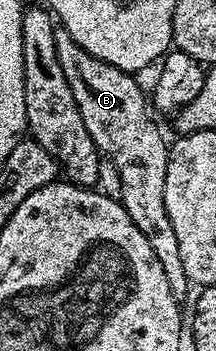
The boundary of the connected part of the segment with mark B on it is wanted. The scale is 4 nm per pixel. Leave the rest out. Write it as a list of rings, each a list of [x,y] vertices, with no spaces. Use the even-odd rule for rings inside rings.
[[[56,29],[56,54],[60,56],[60,68],[64,68],[64,78],[68,80],[68,88],[72,88],[72,96],[76,96],[76,104],[80,108],[80,116],[84,116],[84,128],[88,128],[88,136],[96,144],[99,155],[111,158],[116,164],[116,172],[120,172],[122,185],[121,204],[132,216],[136,228],[144,232],[144,240],[156,252],[156,260],[160,260],[160,268],[164,268],[164,276],[168,276],[168,284],[175,296],[182,296],[192,286],[184,272],[184,260],[180,260],[180,243],[176,240],[176,228],[172,228],[172,220],[168,220],[168,208],[164,204],[164,176],[168,176],[168,160],[170,152],[168,141],[158,131],[156,123],[150,119],[151,107],[148,105],[148,94],[138,87],[138,82],[129,70],[121,70],[104,60],[98,60],[80,46],[67,30]]]

